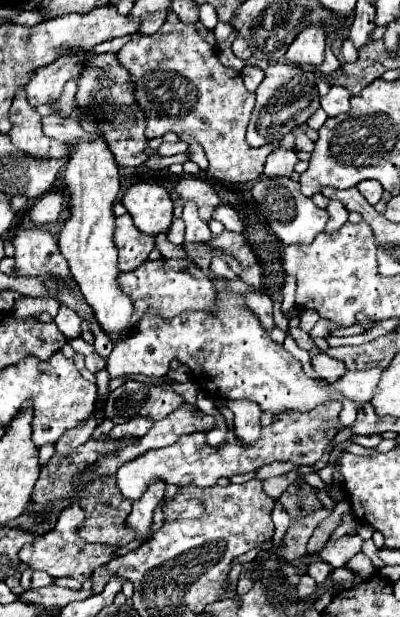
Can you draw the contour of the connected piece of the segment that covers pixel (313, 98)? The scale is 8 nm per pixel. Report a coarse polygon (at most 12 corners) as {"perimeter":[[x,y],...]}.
{"perimeter":[[264,69],[246,141],[282,139],[320,107],[316,75]]}

